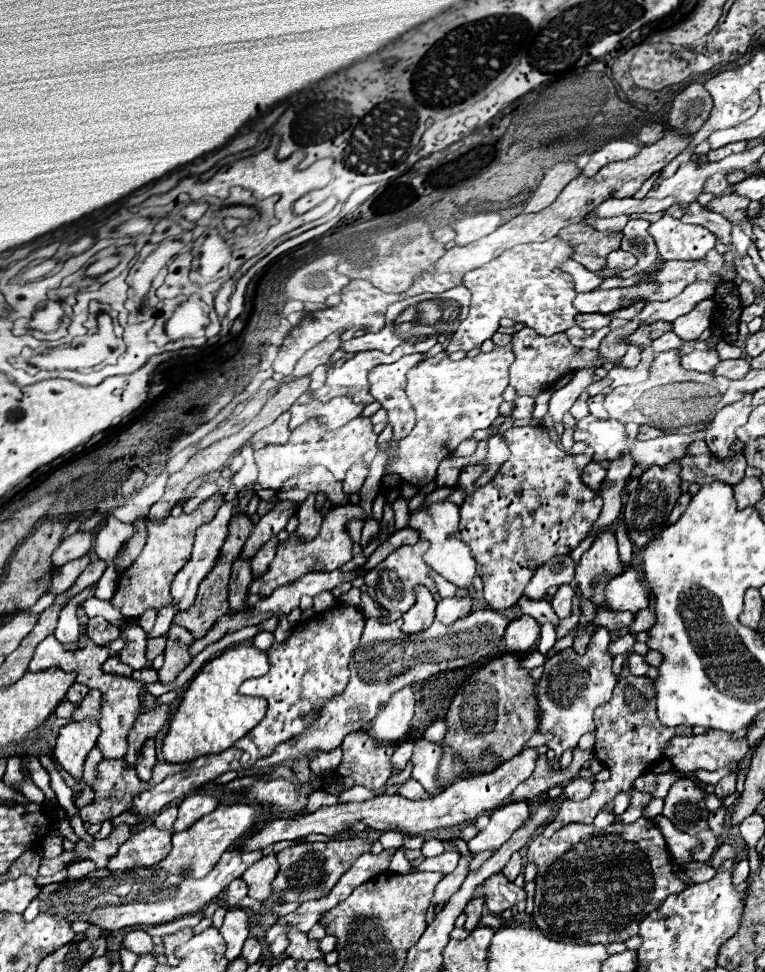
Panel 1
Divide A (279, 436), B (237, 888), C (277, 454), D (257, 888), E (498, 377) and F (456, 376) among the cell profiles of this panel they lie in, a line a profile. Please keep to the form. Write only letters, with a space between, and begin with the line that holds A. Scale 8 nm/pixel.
A
B
C
D
E F

